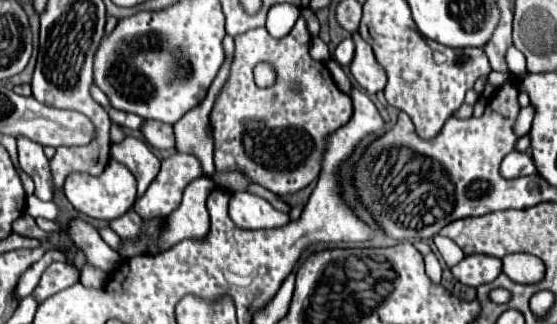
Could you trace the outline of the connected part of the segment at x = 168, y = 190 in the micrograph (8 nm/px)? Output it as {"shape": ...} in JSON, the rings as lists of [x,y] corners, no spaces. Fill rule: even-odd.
{"shape":[[[176,151],[162,161],[160,173],[150,183],[146,193],[136,199],[132,211],[136,211],[142,219],[168,217],[168,213],[178,209],[184,189],[202,175],[204,171],[194,155]]]}

